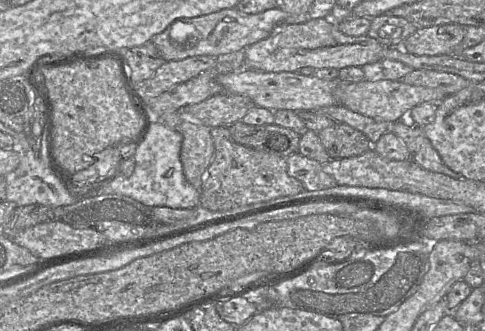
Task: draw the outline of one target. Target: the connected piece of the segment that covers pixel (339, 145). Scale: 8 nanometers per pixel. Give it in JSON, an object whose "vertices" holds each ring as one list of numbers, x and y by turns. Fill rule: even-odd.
{"vertices":[[335,122,318,135,331,159,354,157,371,149,371,142,362,132,344,123]]}

